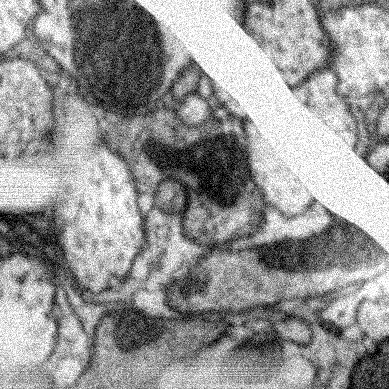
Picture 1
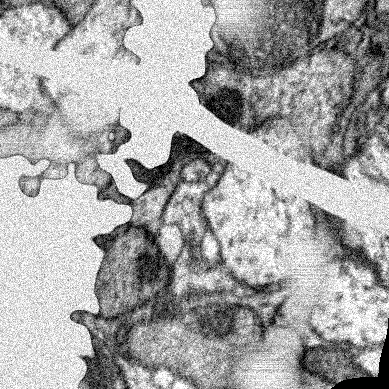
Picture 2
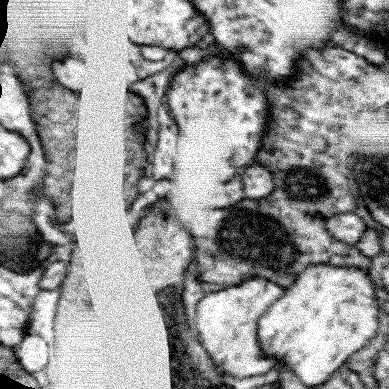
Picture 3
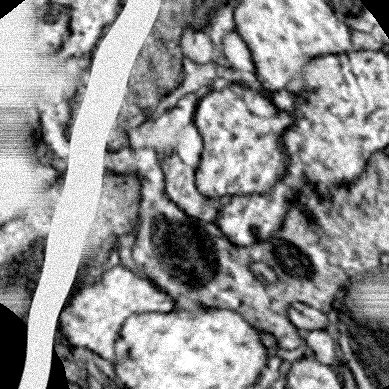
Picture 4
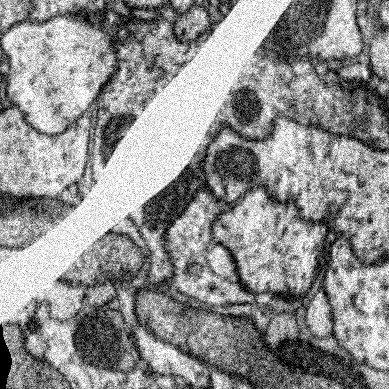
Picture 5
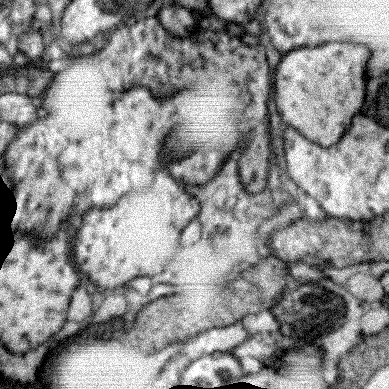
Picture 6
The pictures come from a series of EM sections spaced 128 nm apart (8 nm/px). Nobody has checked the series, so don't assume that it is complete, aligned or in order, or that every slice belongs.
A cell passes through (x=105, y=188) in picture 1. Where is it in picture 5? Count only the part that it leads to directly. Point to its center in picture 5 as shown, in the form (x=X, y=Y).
(x=275, y=254)

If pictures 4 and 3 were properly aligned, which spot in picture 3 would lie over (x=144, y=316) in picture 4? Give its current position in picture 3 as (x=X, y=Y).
(x=254, y=322)

